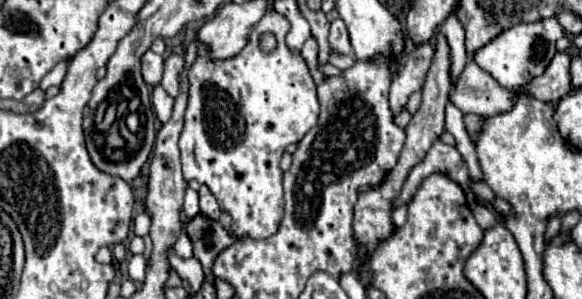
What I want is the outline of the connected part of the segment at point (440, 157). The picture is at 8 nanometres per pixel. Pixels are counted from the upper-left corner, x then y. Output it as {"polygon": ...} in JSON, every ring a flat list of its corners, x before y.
{"polygon":[[440,139,432,145,432,149,426,153,424,161,418,163,404,187,402,187,402,193,398,195,396,199,396,207,400,207,402,203,406,203,408,199,414,197,414,193,418,191,418,185,430,175,430,173,444,173,448,175,452,181,456,181,458,185,468,185,470,177,468,177,468,167,466,167,466,161,462,159,460,151,456,147,450,147,446,143,442,143]]}

